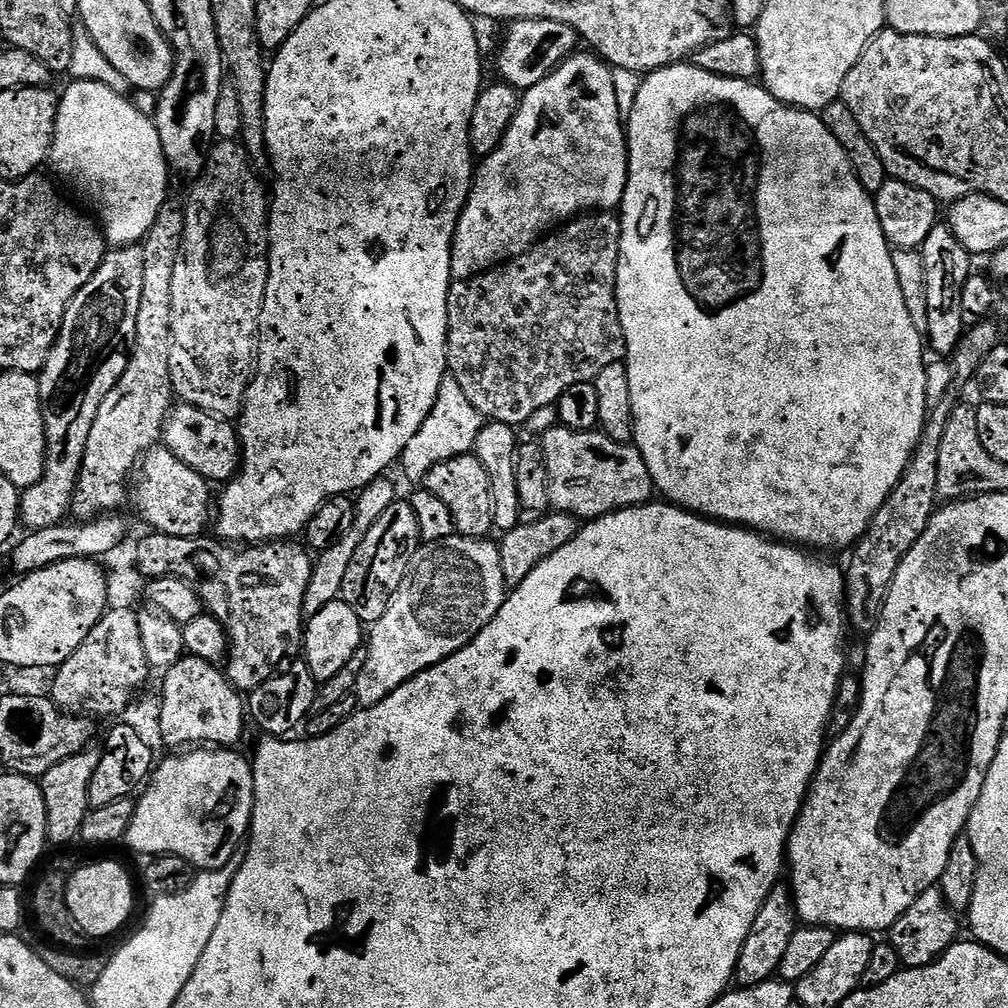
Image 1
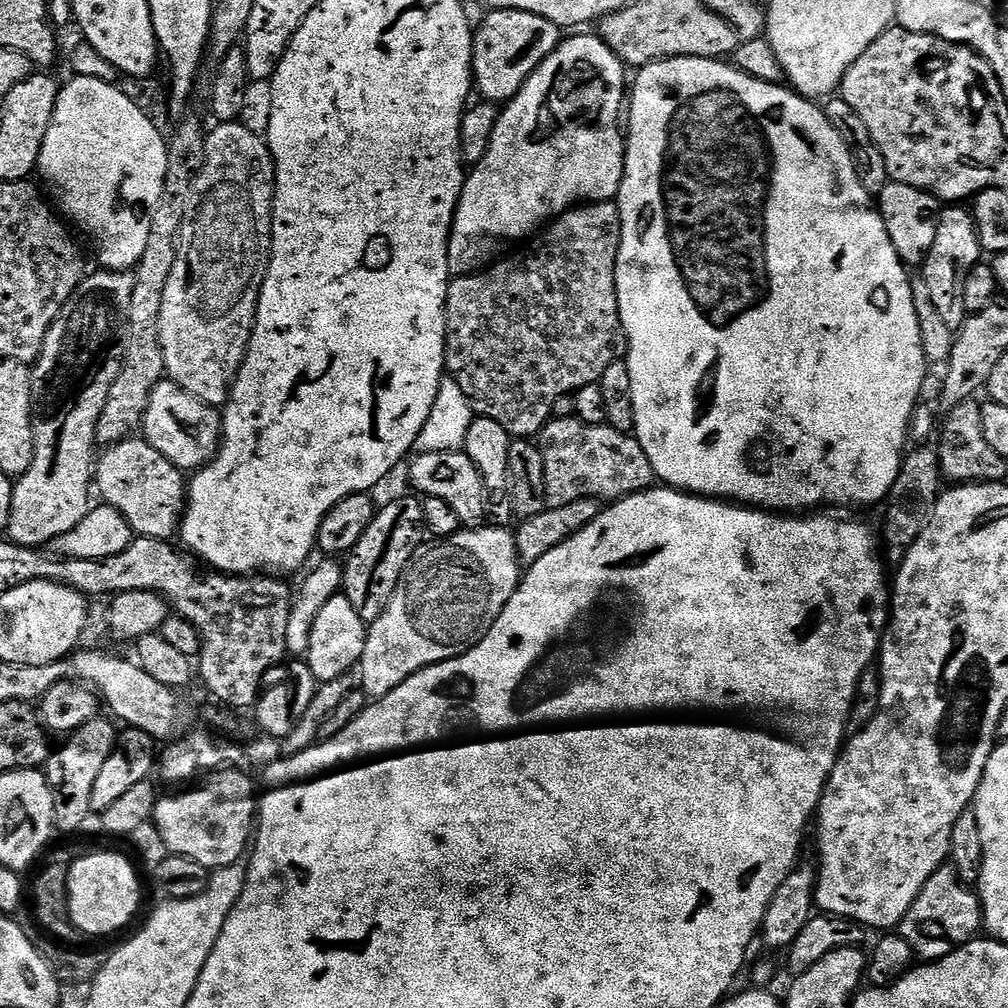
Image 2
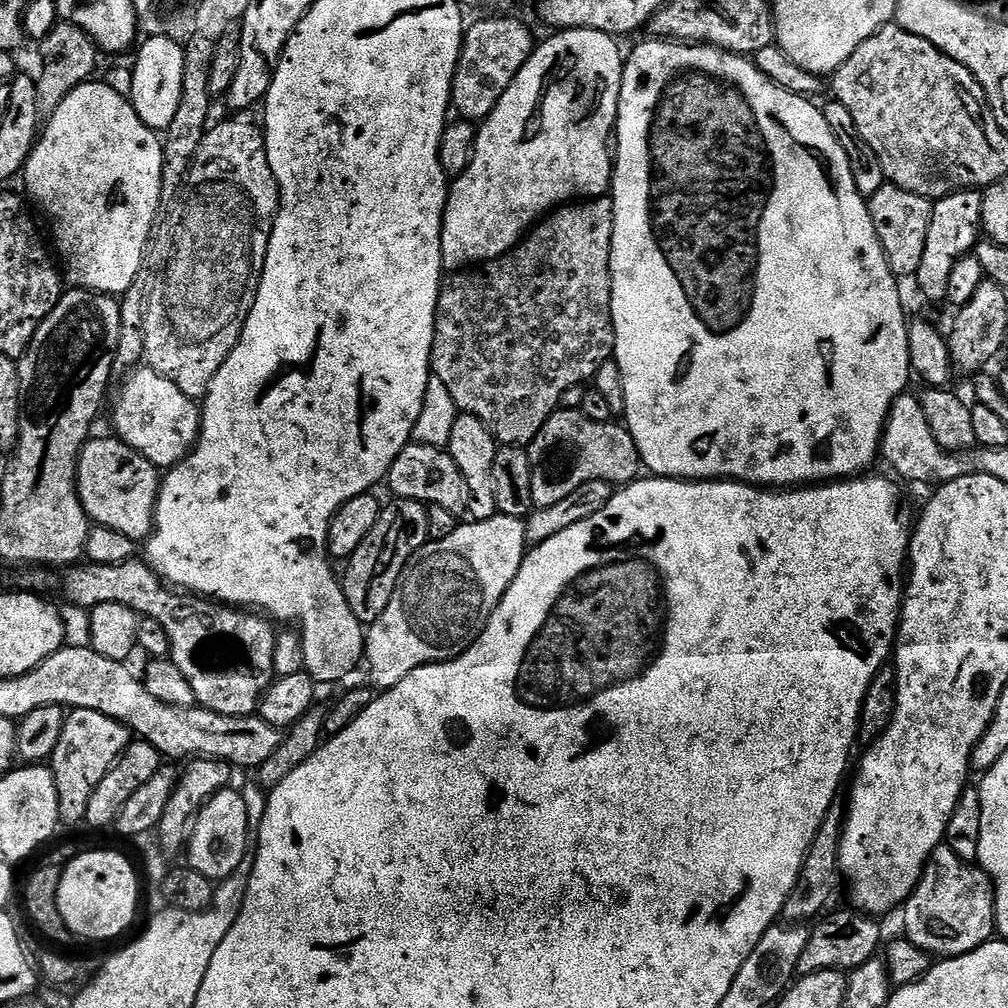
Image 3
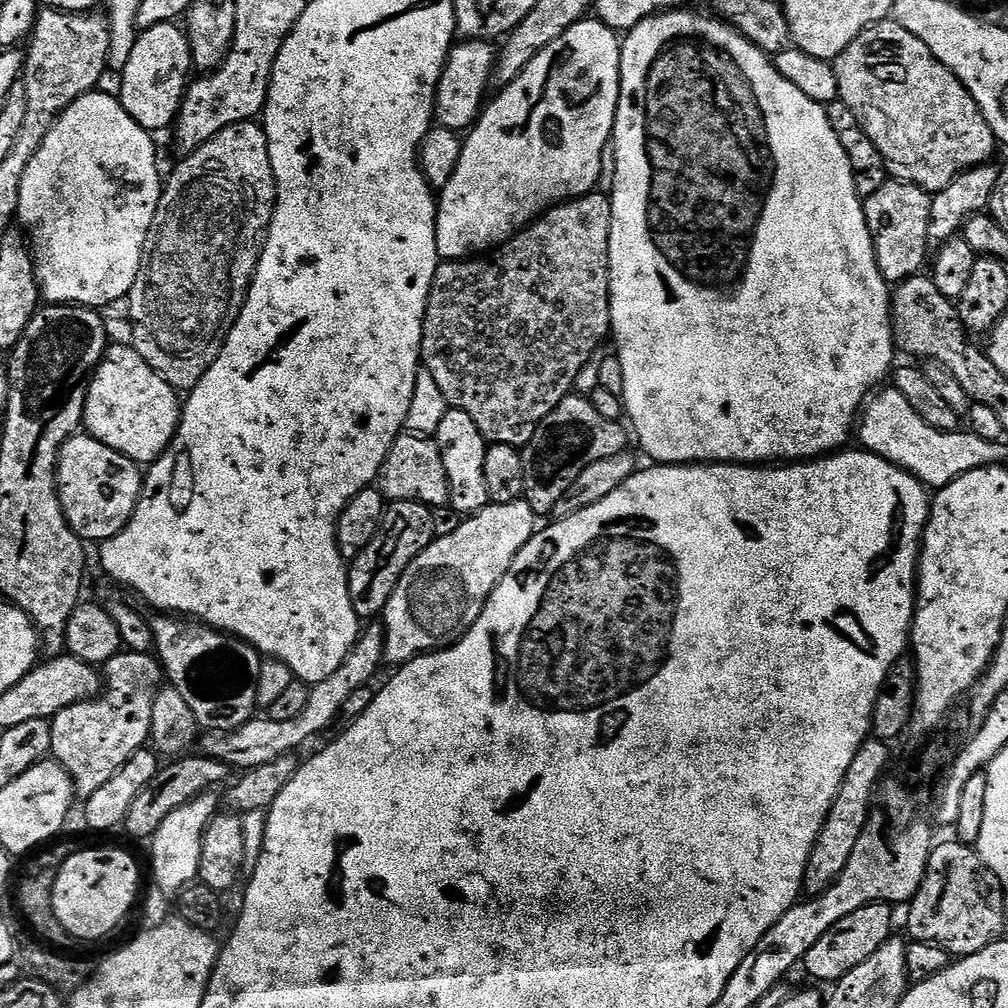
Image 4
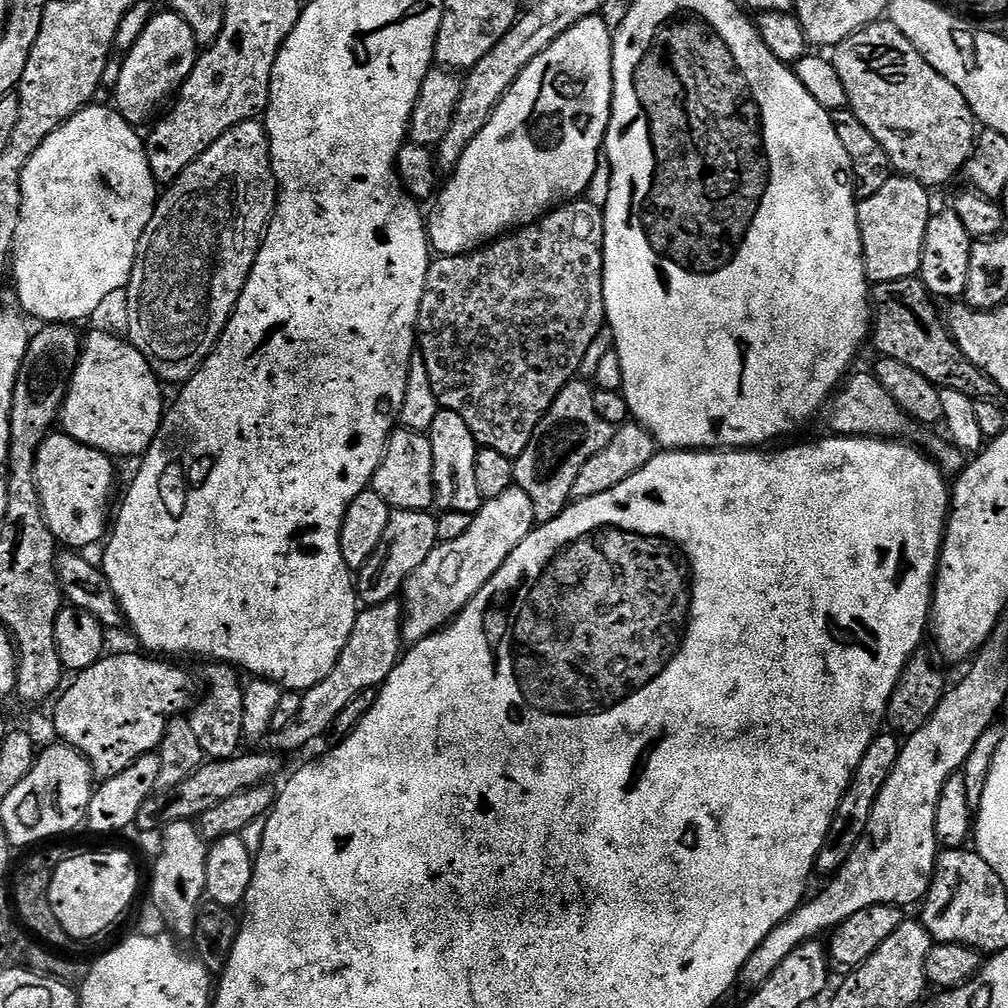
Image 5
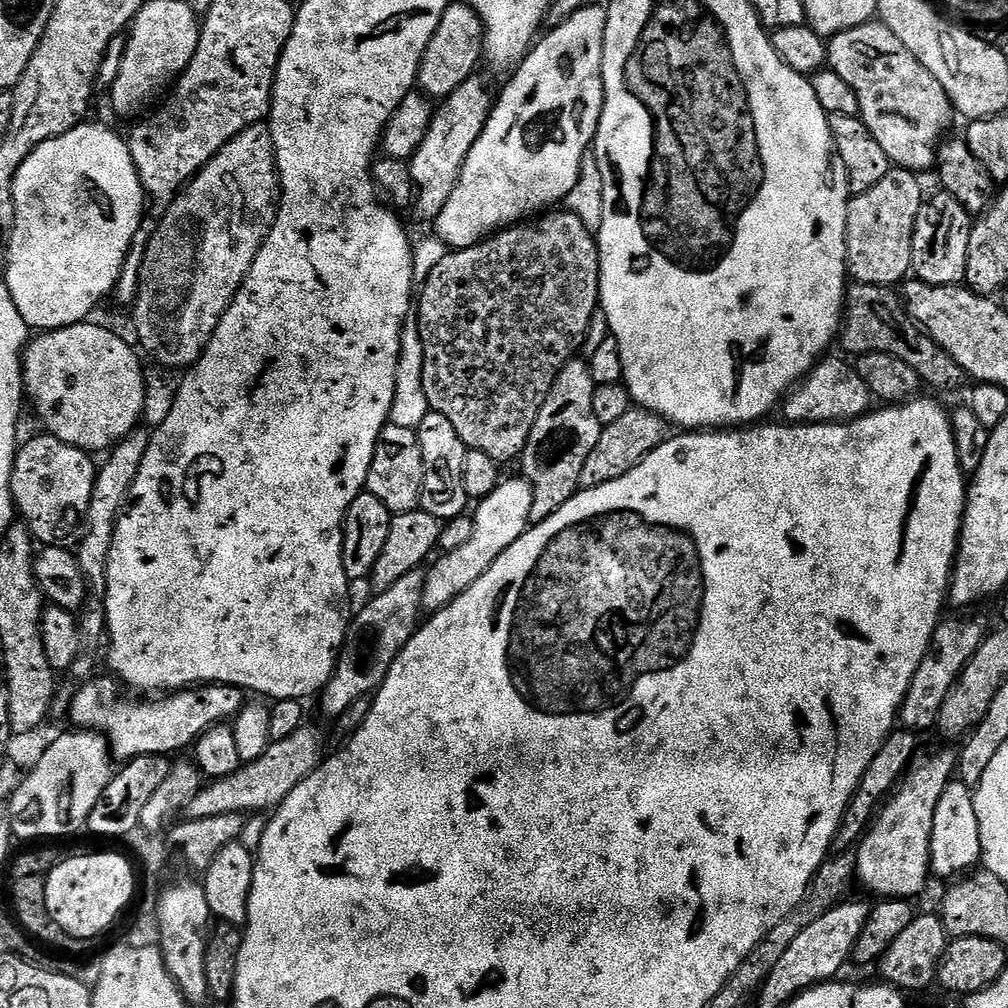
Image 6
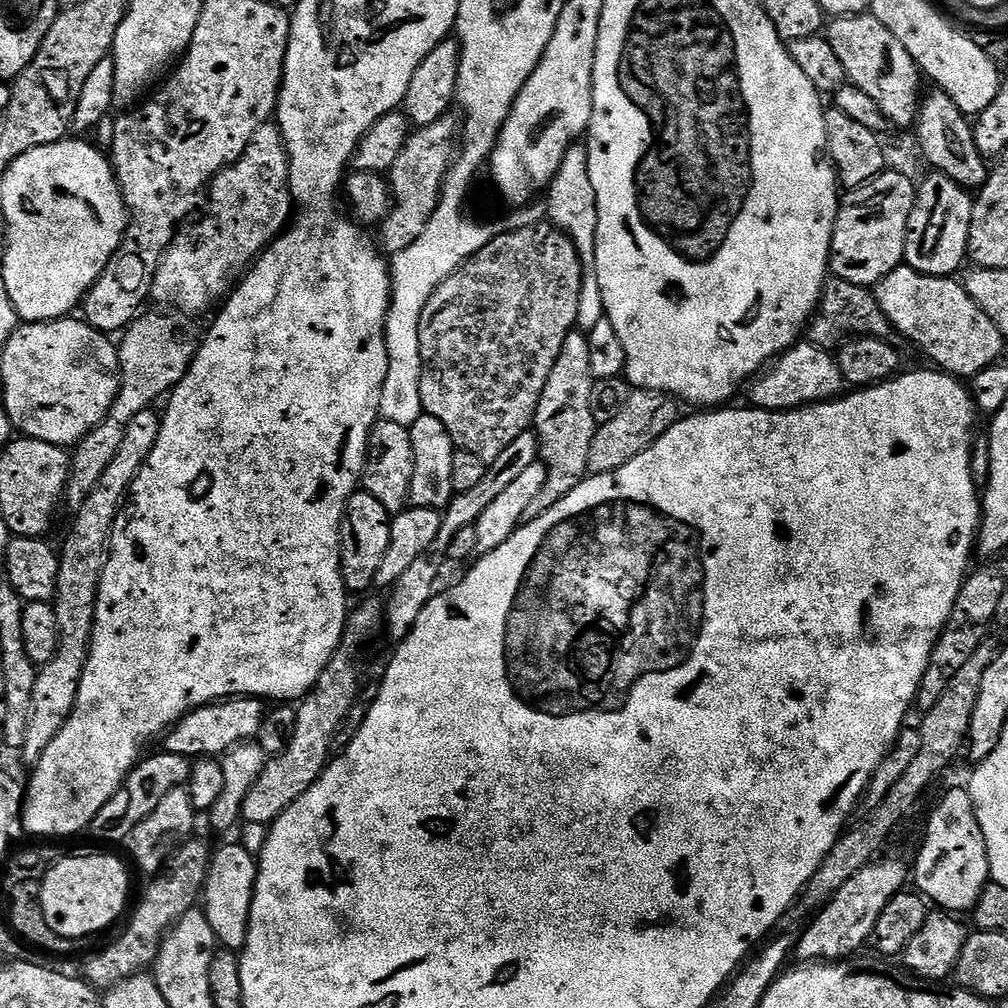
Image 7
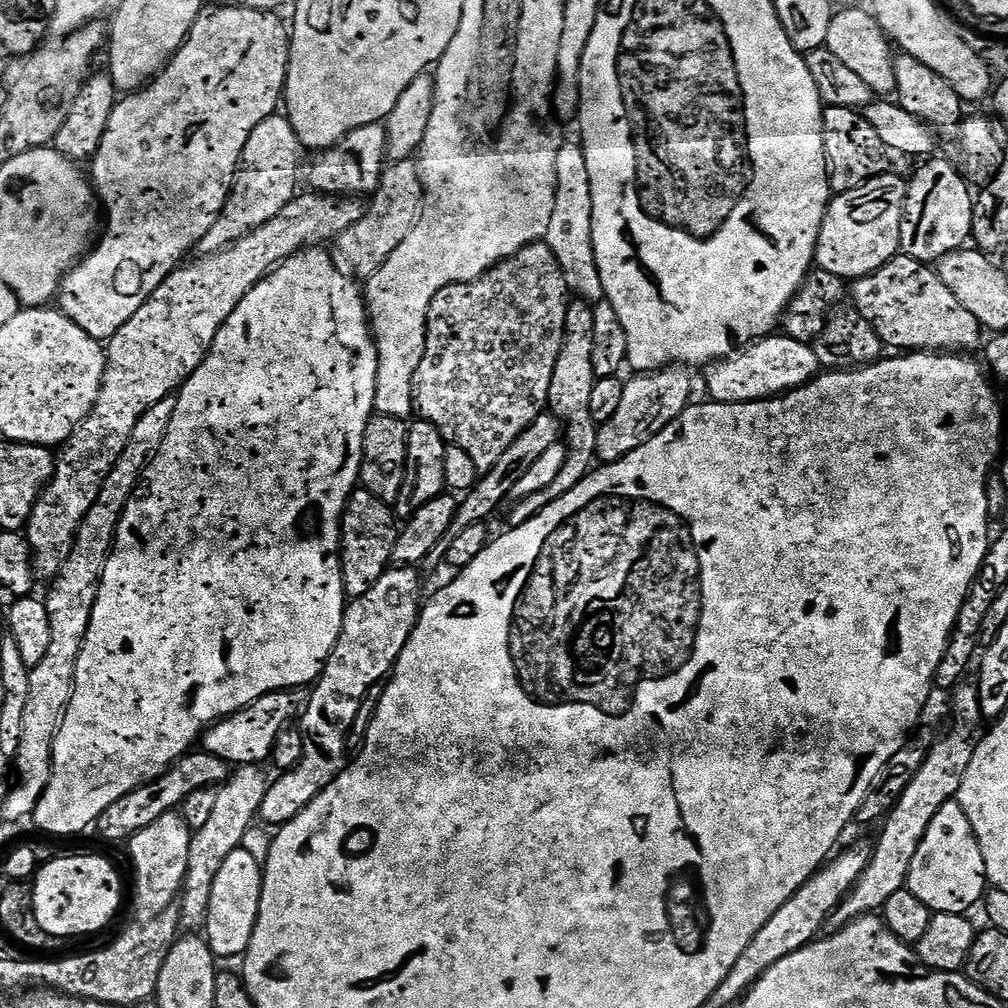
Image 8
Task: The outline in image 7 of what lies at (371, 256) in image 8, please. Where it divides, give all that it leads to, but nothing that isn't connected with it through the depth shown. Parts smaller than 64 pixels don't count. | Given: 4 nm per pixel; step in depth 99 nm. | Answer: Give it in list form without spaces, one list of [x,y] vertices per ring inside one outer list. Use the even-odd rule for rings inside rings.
[[[449,114],[438,118],[438,122],[430,122],[430,126],[416,128],[409,135],[402,154],[398,154],[390,173],[392,209],[378,228],[378,244],[385,253],[395,254],[418,242],[422,230],[426,230],[434,210],[440,205],[440,192],[448,179],[458,144],[458,120],[454,116]]]

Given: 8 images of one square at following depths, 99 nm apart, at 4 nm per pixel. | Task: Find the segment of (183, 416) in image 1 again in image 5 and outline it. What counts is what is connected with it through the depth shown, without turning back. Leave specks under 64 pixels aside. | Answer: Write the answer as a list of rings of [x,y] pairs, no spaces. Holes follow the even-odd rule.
[[[92,332],[83,337],[80,360],[72,372],[59,423],[63,435],[110,457],[140,458],[158,434],[164,421],[166,403],[160,389],[162,381],[148,365],[148,359],[123,335],[120,336]]]

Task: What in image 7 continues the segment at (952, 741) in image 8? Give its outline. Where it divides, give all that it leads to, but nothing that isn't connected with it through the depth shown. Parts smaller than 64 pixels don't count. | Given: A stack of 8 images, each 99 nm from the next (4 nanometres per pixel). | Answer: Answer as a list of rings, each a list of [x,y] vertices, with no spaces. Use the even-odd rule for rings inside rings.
[[[877,859],[858,870],[858,874],[854,874],[854,878],[850,878],[850,882],[838,890],[835,898],[811,917],[800,940],[798,936],[794,944],[795,959],[800,959],[797,961],[844,962],[852,958],[863,944],[867,945],[871,941],[874,926],[878,918],[882,918],[882,910],[890,906],[898,893],[905,891],[907,884],[904,883],[910,880],[909,861],[907,864],[904,860],[884,859]]]

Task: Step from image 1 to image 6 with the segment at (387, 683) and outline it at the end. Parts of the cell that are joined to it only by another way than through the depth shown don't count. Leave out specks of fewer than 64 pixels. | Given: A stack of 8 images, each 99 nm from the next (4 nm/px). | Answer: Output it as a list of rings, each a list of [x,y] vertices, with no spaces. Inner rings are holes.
[[[505,479],[484,500],[479,501],[474,508],[474,534],[470,542],[466,542],[460,549],[453,552],[445,552],[435,557],[436,565],[429,567],[426,571],[426,582],[424,583],[424,608],[429,613],[439,612],[458,594],[462,594],[486,570],[490,570],[492,563],[502,555],[509,546],[517,540],[523,532],[528,531],[530,525],[530,506],[532,505],[532,486],[527,480]]]

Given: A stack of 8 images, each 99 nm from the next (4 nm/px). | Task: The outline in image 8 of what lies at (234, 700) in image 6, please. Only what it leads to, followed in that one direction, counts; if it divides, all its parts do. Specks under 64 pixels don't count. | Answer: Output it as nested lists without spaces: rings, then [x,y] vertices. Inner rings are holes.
[[[291,691],[271,692],[230,714],[224,720],[218,720],[208,727],[202,737],[203,751],[222,758],[229,766],[242,764],[263,765],[274,750],[274,742],[278,742],[278,734],[293,723],[292,715],[297,715],[298,704]]]

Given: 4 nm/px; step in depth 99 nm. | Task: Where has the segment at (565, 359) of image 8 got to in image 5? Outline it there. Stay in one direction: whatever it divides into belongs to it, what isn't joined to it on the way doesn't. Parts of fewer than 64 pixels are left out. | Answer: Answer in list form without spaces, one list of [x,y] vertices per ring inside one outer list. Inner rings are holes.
[[[587,379],[571,380],[558,394],[542,422],[538,422],[526,450],[521,456],[515,457],[514,484],[530,498],[530,506],[534,510],[537,525],[558,518],[558,514],[564,512],[570,503],[570,482],[582,474],[582,466],[586,466],[586,462],[590,462],[594,454],[606,450],[606,446],[612,442],[614,425],[598,418],[598,410],[594,410],[593,391],[593,385]]]

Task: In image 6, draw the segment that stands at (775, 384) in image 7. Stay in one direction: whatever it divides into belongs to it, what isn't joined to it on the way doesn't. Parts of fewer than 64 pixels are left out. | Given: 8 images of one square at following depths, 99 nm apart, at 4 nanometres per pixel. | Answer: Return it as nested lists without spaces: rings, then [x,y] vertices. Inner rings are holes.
[[[833,354],[825,355],[823,360],[808,371],[808,375],[793,387],[784,397],[783,419],[789,424],[838,424],[845,420],[856,420],[873,407],[872,391],[862,382],[851,363],[839,360]]]

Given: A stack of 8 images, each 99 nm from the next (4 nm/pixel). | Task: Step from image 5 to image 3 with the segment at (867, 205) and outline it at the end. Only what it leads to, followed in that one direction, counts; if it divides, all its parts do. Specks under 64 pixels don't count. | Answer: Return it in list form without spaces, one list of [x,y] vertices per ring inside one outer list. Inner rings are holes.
[[[891,182],[884,183],[868,200],[868,213],[884,247],[893,276],[915,277],[918,266],[922,263],[922,250],[926,250],[926,230],[930,230],[932,206],[933,201],[929,197],[902,190]]]

